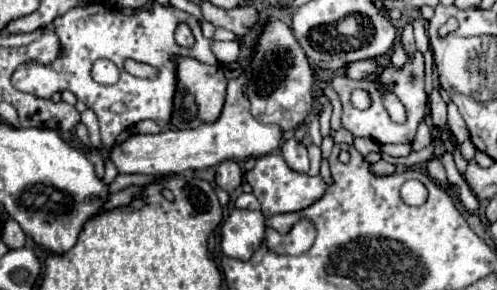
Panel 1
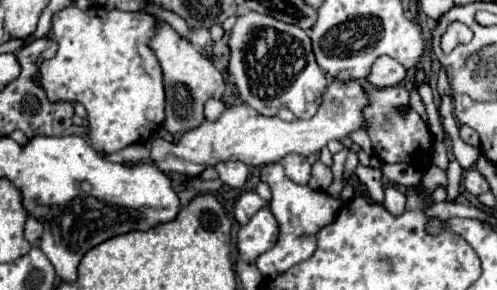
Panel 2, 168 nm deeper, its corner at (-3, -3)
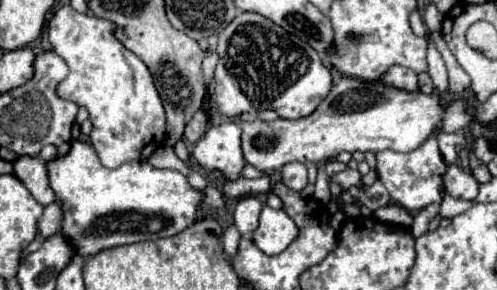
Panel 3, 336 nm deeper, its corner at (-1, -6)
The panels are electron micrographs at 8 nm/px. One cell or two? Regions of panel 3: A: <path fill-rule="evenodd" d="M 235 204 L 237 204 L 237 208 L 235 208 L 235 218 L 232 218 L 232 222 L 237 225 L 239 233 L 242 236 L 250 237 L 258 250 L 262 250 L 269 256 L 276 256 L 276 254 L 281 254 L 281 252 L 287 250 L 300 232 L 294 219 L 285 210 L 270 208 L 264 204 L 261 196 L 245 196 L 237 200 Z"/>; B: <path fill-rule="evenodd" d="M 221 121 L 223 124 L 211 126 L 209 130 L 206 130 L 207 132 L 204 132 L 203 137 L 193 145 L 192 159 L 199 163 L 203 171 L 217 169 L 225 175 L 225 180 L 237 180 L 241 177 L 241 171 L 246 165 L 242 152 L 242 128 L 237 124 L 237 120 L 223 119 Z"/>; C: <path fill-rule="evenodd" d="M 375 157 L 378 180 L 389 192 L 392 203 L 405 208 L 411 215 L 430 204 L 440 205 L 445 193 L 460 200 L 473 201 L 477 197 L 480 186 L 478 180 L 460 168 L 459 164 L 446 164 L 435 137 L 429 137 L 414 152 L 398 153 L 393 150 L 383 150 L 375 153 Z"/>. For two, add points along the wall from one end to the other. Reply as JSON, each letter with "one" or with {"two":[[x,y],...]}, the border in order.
{"A":{"two":[[264,204],[258,215],[257,226],[250,236]]},"B":"one","C":{"two":[[448,164],[443,177],[443,188],[446,192]]}}

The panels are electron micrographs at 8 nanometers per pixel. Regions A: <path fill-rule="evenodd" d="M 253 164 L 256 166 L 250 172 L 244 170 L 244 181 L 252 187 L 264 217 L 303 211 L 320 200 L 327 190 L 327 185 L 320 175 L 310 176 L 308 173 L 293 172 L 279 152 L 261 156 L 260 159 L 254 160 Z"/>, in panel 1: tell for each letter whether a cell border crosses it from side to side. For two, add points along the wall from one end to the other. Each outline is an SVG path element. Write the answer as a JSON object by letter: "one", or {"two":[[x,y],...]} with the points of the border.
{"A":"one"}

